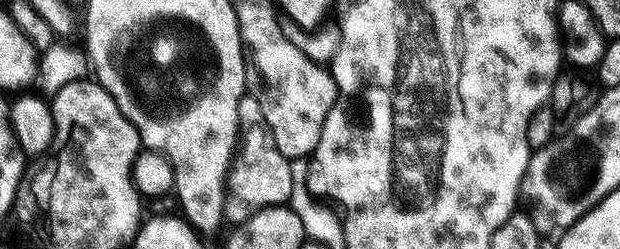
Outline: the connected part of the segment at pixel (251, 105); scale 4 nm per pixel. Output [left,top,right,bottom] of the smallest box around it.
[227,96,292,207]

